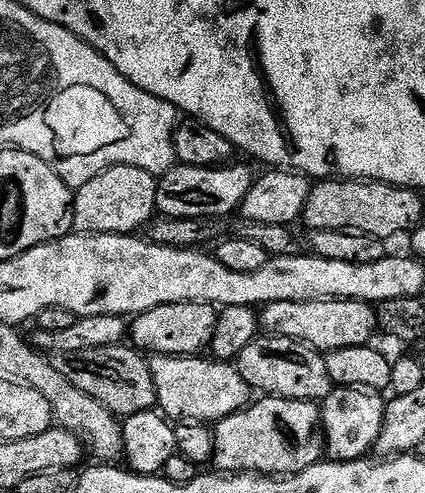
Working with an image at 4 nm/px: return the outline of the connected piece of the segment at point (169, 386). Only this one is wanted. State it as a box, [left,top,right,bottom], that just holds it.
[148,354,250,422]

